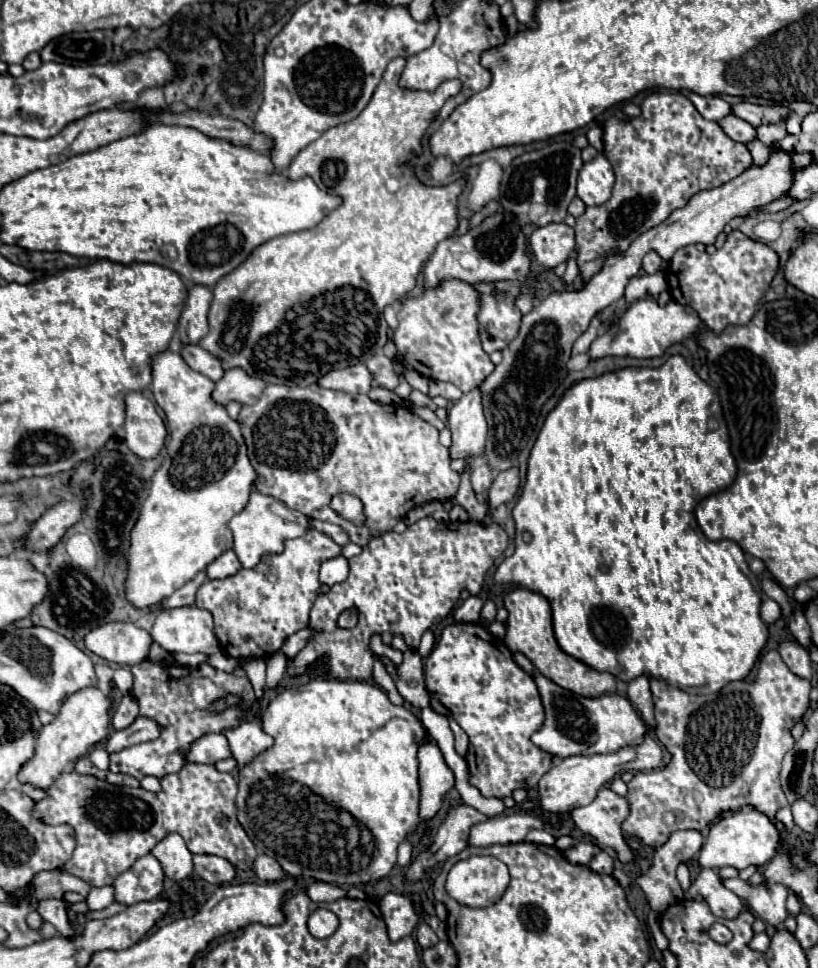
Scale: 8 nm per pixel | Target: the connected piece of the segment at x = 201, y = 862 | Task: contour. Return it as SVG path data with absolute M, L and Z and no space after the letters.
M194 855L194 871L200 879L216 885L228 883L236 875L236 869L232 867L232 863L216 855Z

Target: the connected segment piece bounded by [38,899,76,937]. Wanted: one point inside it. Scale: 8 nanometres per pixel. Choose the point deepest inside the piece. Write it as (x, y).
(50, 910)

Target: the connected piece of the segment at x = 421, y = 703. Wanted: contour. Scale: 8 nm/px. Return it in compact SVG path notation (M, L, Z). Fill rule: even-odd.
M414 649L404 652L403 662L398 666L398 693L414 707L422 709L430 705L430 695L424 685L423 659Z

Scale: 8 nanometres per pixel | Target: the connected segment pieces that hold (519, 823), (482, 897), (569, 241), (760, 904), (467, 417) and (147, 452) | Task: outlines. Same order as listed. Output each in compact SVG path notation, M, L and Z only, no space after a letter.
M500 815L490 817L484 823L476 823L470 829L468 845L474 847L490 847L490 845L506 845L506 843L520 843L524 841L530 829L542 829L544 823L554 823L550 817L534 817L534 815Z
M468 857L458 861L446 879L446 893L460 905L482 909L494 905L508 887L504 863L494 857Z
M548 223L530 235L530 249L542 269L554 269L574 253L574 229L566 223Z
M722 879L724 885L734 891L740 899L744 899L752 913L762 921L768 921L772 927L782 927L784 919L788 917L786 909L786 895L788 891L782 885L748 885L742 879Z
M472 389L448 411L448 427L452 431L450 459L484 457L486 445L486 419L482 413L480 389Z
M142 393L126 397L126 445L140 459L158 457L166 443L166 427L154 403Z

